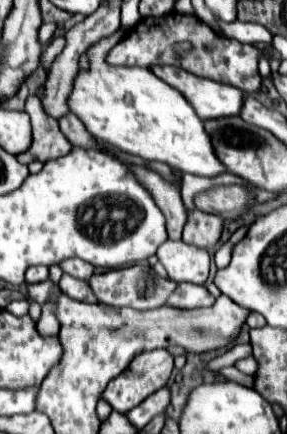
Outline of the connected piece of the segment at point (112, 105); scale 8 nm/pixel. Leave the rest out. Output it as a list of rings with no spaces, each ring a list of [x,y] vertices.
[[[121,26],[111,36],[89,46],[89,68],[79,70],[73,80],[73,90],[67,98],[69,112],[73,112],[85,124],[93,138],[97,138],[99,142],[107,142],[131,156],[139,156],[149,162],[165,162],[175,172],[191,172],[197,176],[217,176],[225,172],[225,166],[213,154],[211,140],[203,130],[203,120],[193,112],[191,104],[181,96],[181,92],[177,92],[171,86],[165,86],[165,82],[161,82],[149,68],[111,66],[107,62],[109,50],[123,38],[123,34],[127,34],[127,30]]]

